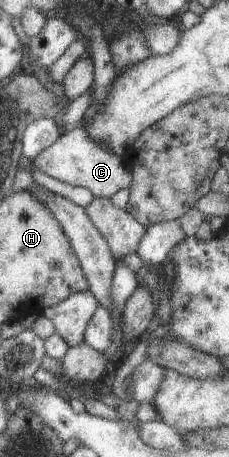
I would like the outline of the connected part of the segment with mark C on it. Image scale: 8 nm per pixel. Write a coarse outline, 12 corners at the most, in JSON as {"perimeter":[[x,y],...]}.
{"perimeter":[[80,125],[31,161],[35,170],[108,198],[131,183],[122,158]]}

